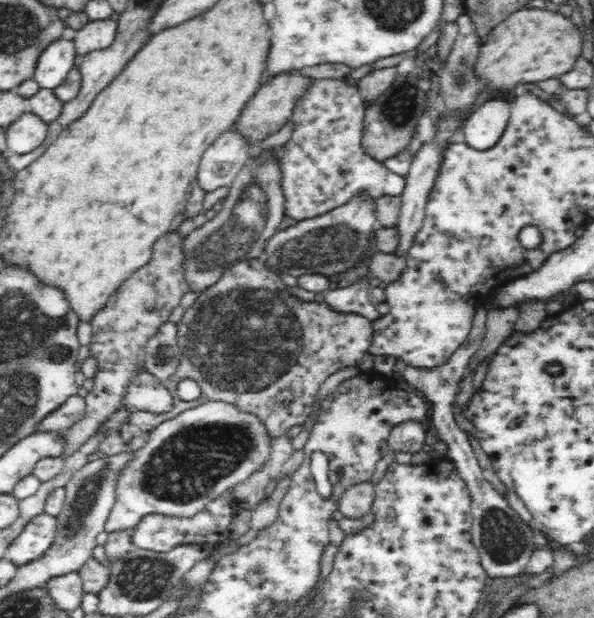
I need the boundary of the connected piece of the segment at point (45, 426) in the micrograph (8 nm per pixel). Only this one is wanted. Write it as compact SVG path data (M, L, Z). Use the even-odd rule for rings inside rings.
M70 396L66 403L61 406L40 424L38 432L66 432L84 413L85 399L82 396Z

